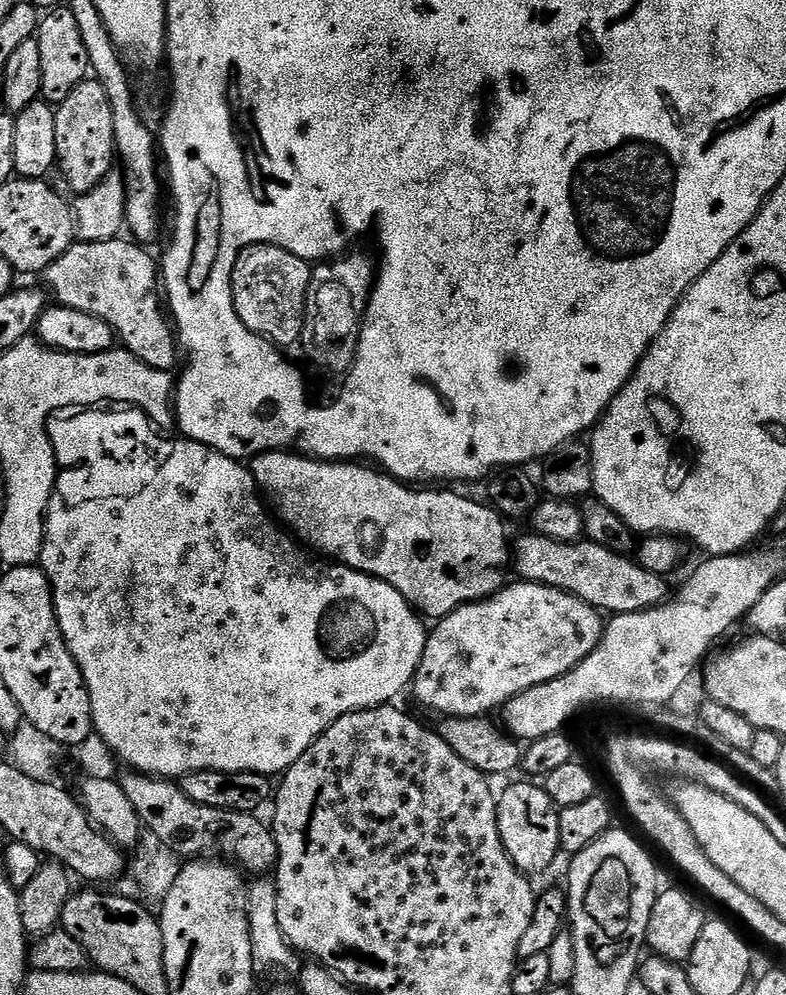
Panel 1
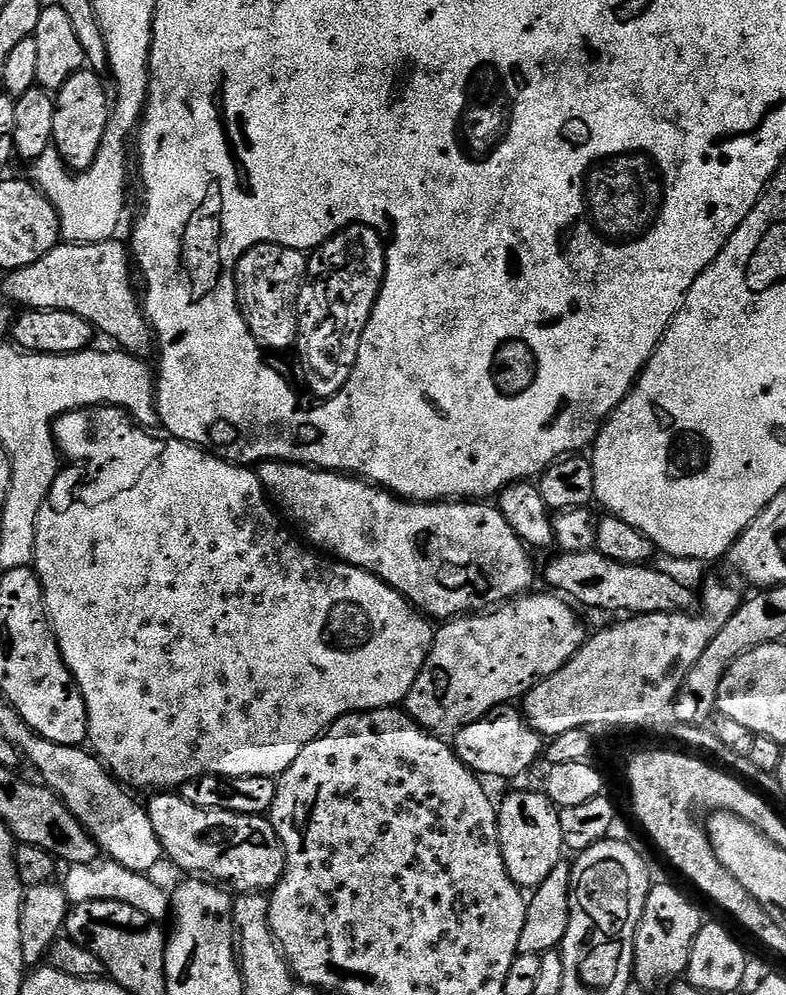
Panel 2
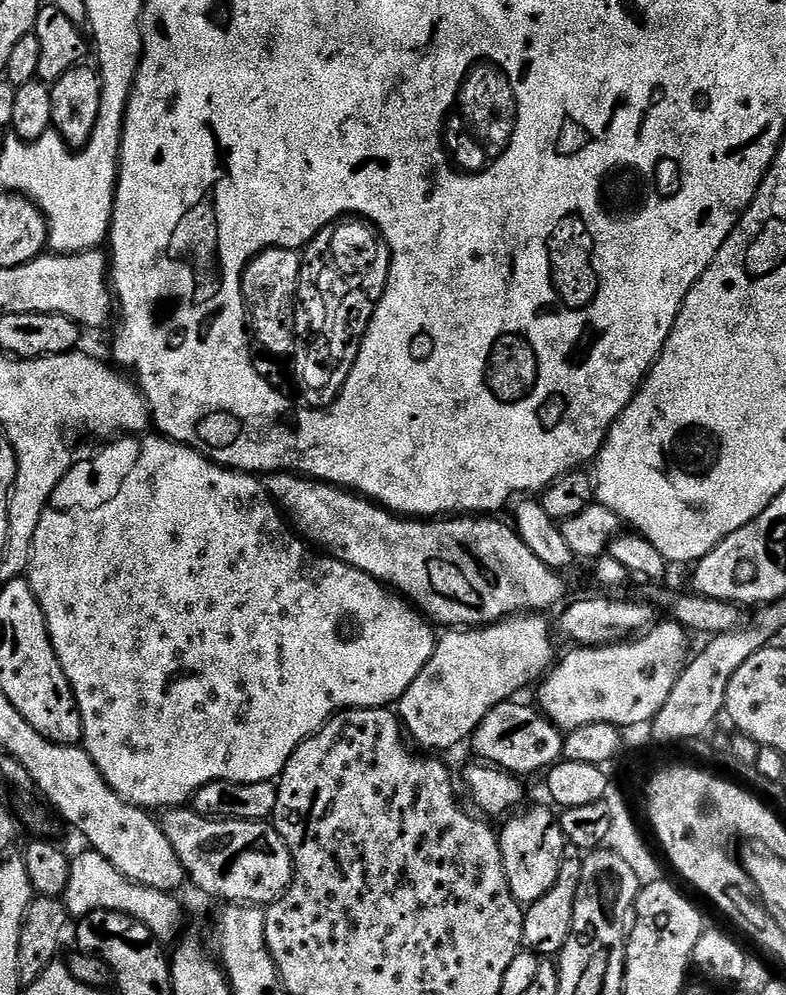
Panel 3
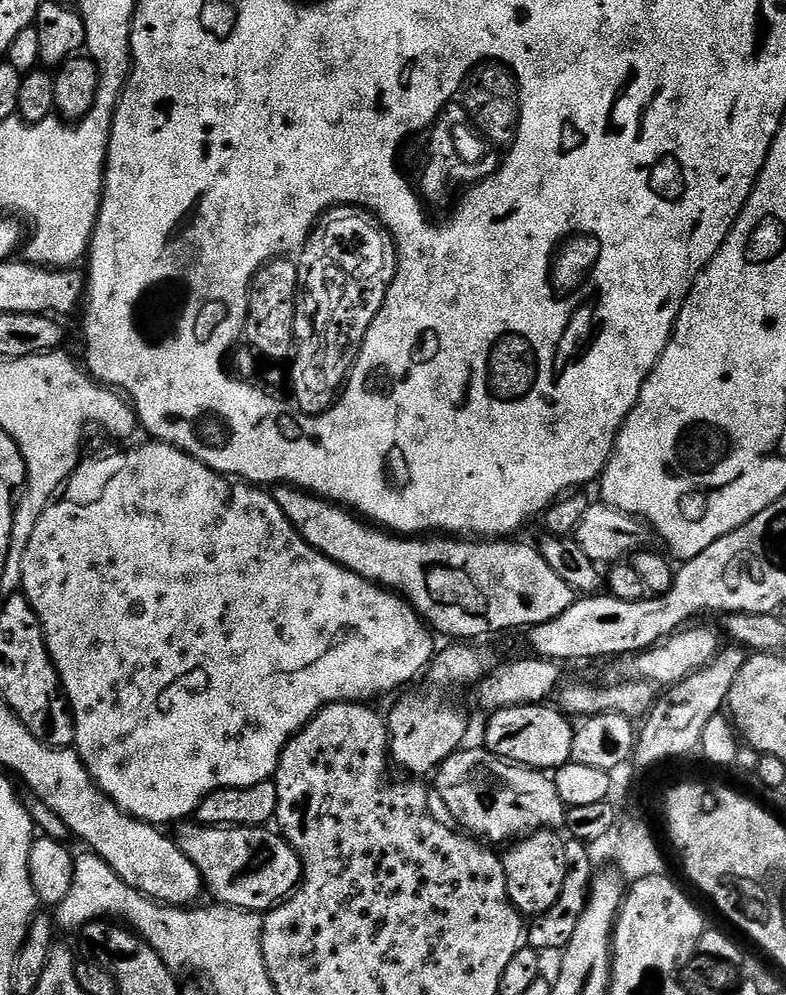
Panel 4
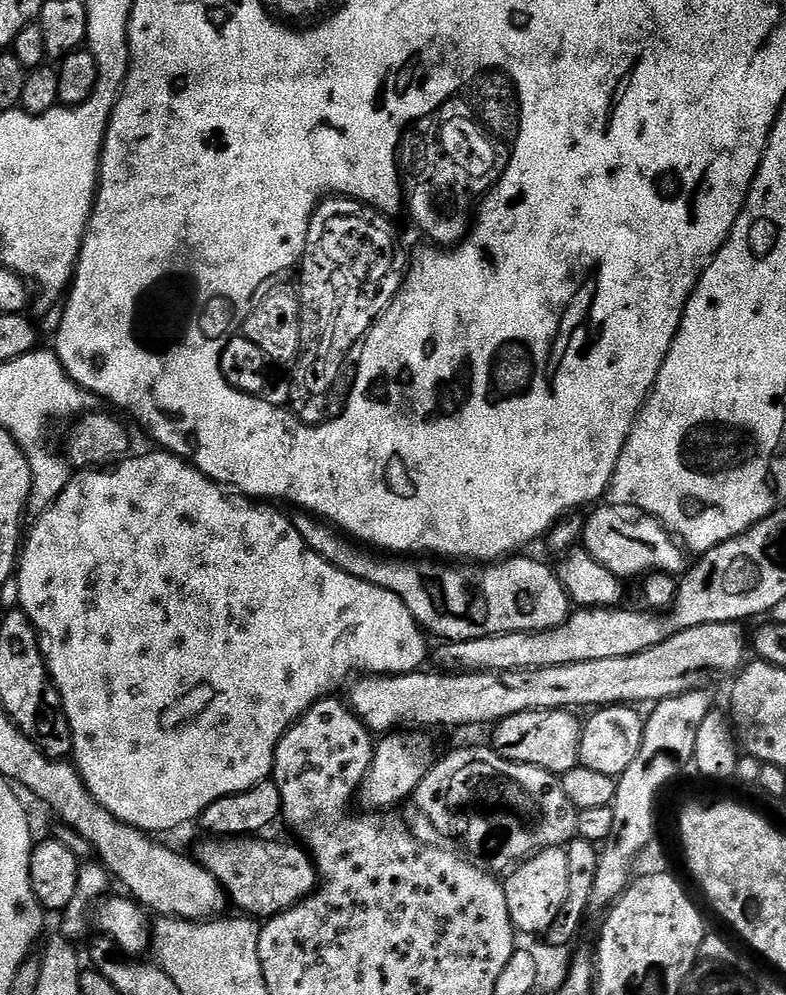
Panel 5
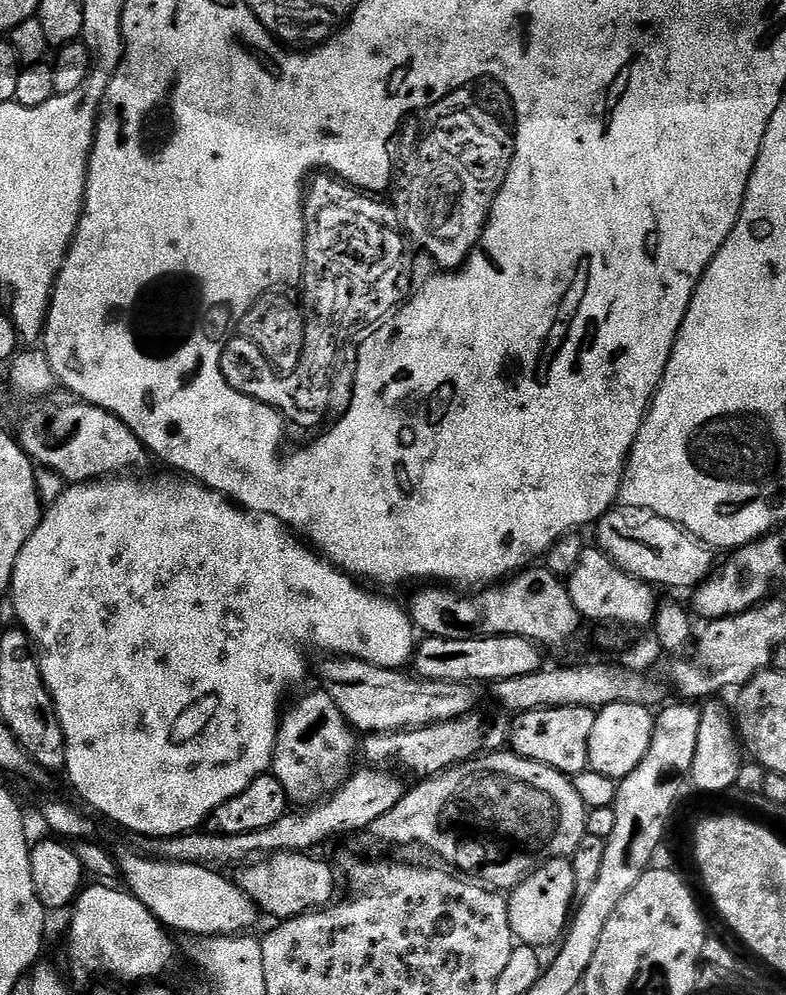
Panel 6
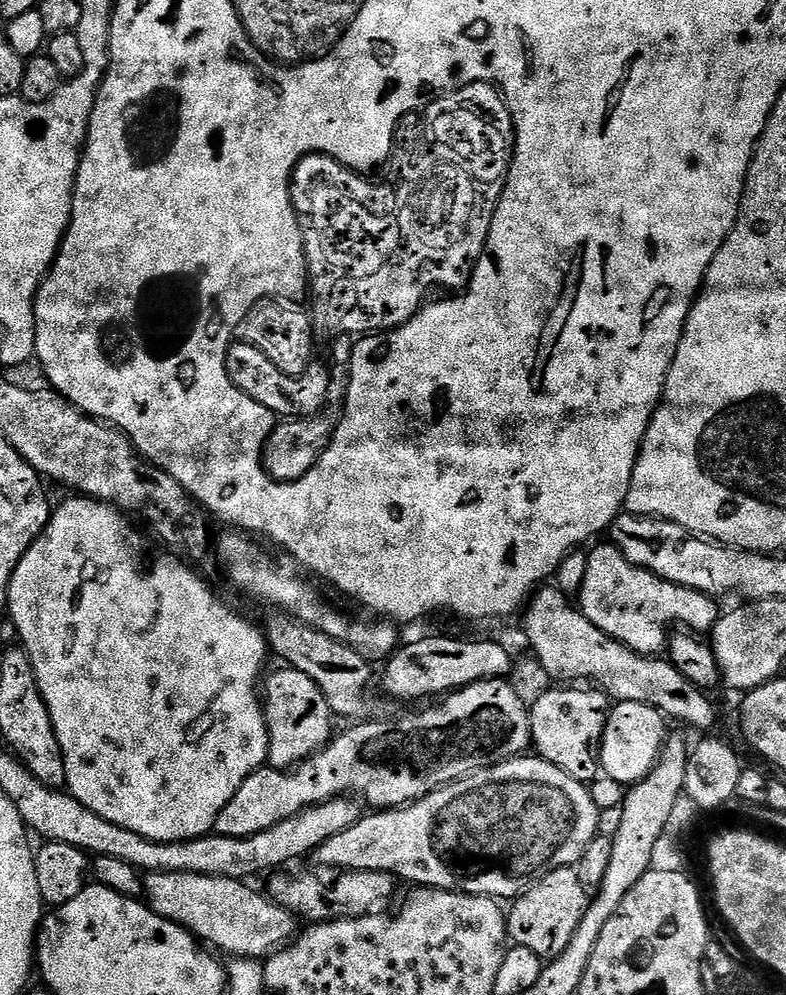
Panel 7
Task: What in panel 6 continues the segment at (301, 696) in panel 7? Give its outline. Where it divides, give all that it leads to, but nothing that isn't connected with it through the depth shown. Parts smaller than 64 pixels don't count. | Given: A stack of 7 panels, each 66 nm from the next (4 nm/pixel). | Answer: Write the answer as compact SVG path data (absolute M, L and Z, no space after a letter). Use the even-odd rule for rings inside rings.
M327 690L312 692L301 700L289 703L283 709L280 718L280 729L276 735L276 745L272 755L271 775L284 788L284 794L296 806L311 806L341 788L353 771L352 755L357 755L358 740L347 720L338 710L334 698L330 698Z

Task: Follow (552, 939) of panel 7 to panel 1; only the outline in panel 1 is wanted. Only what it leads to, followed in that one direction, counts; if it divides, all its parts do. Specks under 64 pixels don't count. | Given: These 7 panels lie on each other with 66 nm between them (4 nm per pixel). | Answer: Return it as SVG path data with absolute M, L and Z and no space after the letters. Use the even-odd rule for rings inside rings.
M528 783L532 784L512 784L504 793L499 793L496 817L500 837L514 866L518 866L520 872L533 874L546 871L555 862L556 856L561 855L558 838L560 808L539 783Z

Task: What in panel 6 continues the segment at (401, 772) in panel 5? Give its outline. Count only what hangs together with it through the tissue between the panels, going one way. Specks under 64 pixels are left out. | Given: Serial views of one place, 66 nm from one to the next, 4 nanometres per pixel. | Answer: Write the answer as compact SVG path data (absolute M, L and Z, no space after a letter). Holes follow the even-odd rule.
M375 766L357 767L341 788L327 798L305 807L303 810L288 810L278 822L262 826L262 830L250 834L219 836L207 830L185 832L182 836L136 836L135 851L161 860L173 860L176 864L201 864L213 870L227 869L227 864L243 866L257 858L272 856L276 852L306 852L347 832L371 829L382 814L394 810L404 796L406 784L399 775Z

